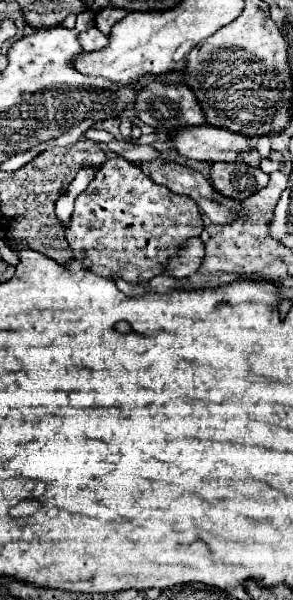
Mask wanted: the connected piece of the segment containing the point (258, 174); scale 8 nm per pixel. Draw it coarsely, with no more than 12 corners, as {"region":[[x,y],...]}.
{"region":[[212,163],[212,185],[248,199],[268,175],[246,163]]}

